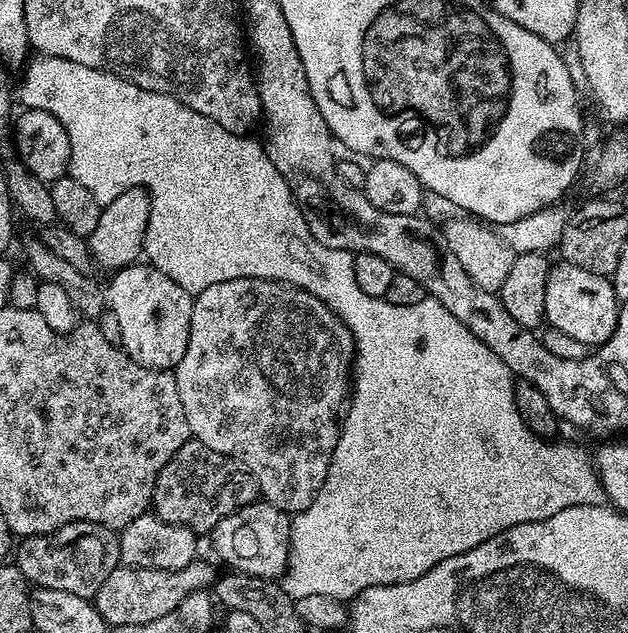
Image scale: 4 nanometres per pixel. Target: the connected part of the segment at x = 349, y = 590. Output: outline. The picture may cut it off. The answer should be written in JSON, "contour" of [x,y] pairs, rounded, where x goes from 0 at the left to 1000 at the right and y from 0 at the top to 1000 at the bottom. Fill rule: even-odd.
{"contour":[[[68,85],[59,87],[56,92],[43,96],[41,106],[37,109],[38,128],[32,133],[32,145],[29,139],[29,158],[32,158],[40,172],[53,171],[54,174],[76,175],[104,201],[105,212],[110,213],[111,221],[111,246],[107,270],[123,284],[131,288],[131,294],[137,294],[137,300],[143,300],[143,306],[150,306],[150,313],[162,325],[182,319],[196,302],[207,300],[210,295],[225,294],[237,305],[242,314],[242,341],[237,344],[237,354],[242,355],[242,379],[231,379],[228,403],[234,406],[244,423],[258,427],[258,433],[264,433],[264,439],[277,439],[277,445],[283,445],[283,452],[290,452],[290,458],[303,463],[320,461],[328,458],[328,452],[341,452],[347,445],[366,445],[373,439],[417,439],[419,442],[447,442],[452,449],[462,449],[468,455],[478,455],[484,461],[500,464],[511,474],[519,485],[527,487],[535,499],[546,506],[548,513],[561,523],[561,532],[567,536],[567,566],[564,570],[564,611],[557,619],[557,630],[551,638],[551,649],[545,657],[545,668],[541,671],[541,690],[535,700],[532,717],[525,724],[525,736],[519,749],[519,761],[506,774],[506,780],[494,793],[494,799],[487,799],[479,809],[470,810],[463,817],[465,842],[462,844],[462,856],[465,858],[465,869],[459,880],[459,900],[449,916],[449,927],[455,940],[465,943],[467,948],[475,945],[489,945],[492,938],[525,938],[525,945],[538,945],[549,951],[559,951],[567,946],[567,940],[573,935],[583,934],[586,929],[596,926],[608,926],[610,923],[639,923],[648,916],[662,916],[669,910],[675,910],[686,897],[697,888],[704,888],[718,878],[734,878],[737,872],[755,869],[761,863],[768,863],[768,856],[774,856],[774,850],[787,850],[787,844],[799,844],[806,837],[812,837],[826,828],[838,825],[857,825],[869,818],[882,818],[882,812],[889,812],[889,806],[906,803],[908,799],[939,799],[949,798],[949,777],[957,771],[955,755],[949,749],[944,728],[930,714],[922,714],[911,701],[879,701],[885,698],[874,698],[871,694],[852,689],[838,673],[838,667],[831,667],[831,660],[822,646],[818,635],[818,596],[815,586],[806,578],[806,572],[799,572],[799,566],[793,566],[793,559],[787,559],[787,553],[780,553],[761,534],[755,534],[755,528],[748,528],[748,521],[742,521],[742,515],[736,515],[736,509],[729,509],[729,502],[723,502],[723,496],[717,496],[717,490],[710,490],[710,483],[704,483],[697,476],[677,471],[672,477],[666,477],[659,483],[627,483],[621,476],[610,471],[600,471],[589,464],[576,464],[576,457],[570,453],[570,445],[564,445],[564,403],[551,395],[532,395],[525,389],[513,389],[513,382],[506,382],[506,376],[500,376],[500,370],[494,370],[494,357],[487,357],[481,332],[471,324],[471,314],[465,311],[462,294],[455,294],[455,281],[449,281],[449,275],[443,275],[443,269],[436,269],[436,256],[430,256],[430,250],[424,243],[419,226],[412,220],[400,221],[400,213],[390,212],[381,215],[366,205],[360,205],[347,193],[341,193],[334,186],[328,186],[322,180],[315,180],[309,174],[303,174],[303,167],[296,167],[290,161],[283,161],[275,152],[264,148],[252,148],[239,142],[226,142],[226,136],[213,136],[207,128],[196,126],[193,120],[183,120],[174,114],[162,111],[150,111],[143,104],[131,104],[124,98],[111,98],[105,92],[92,92],[91,88],[73,88]]]}

